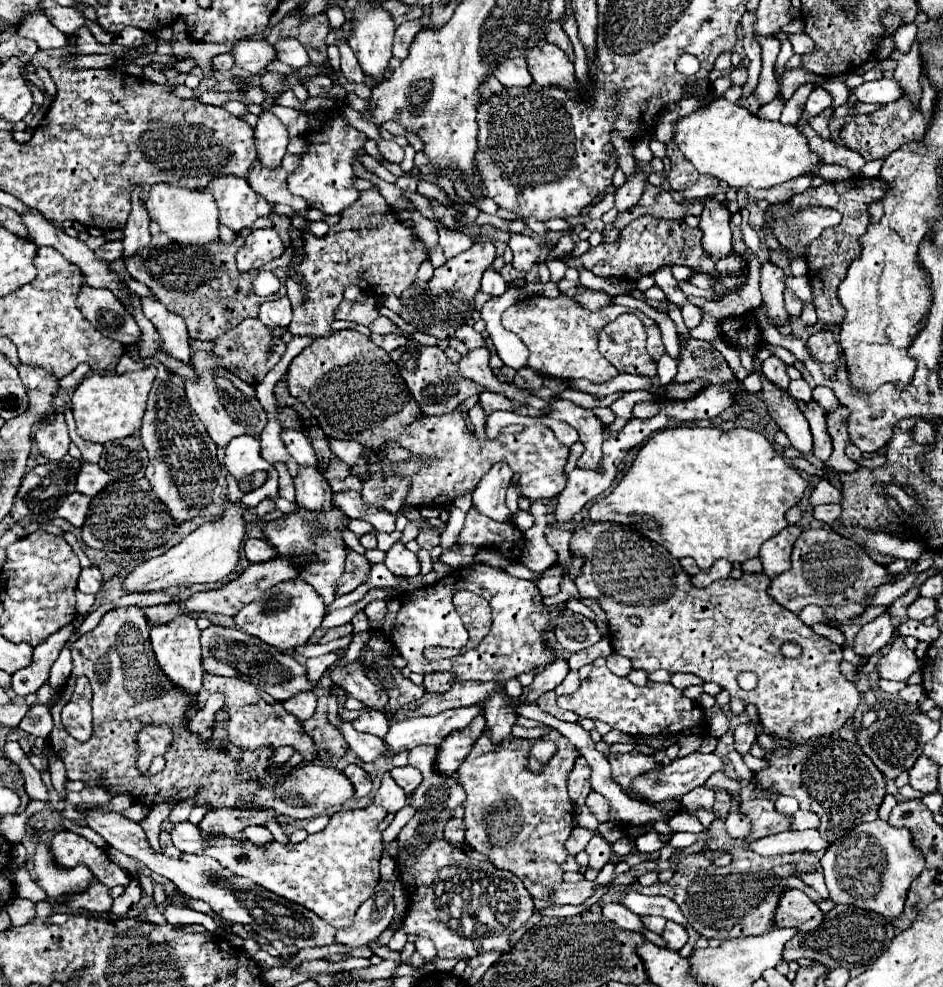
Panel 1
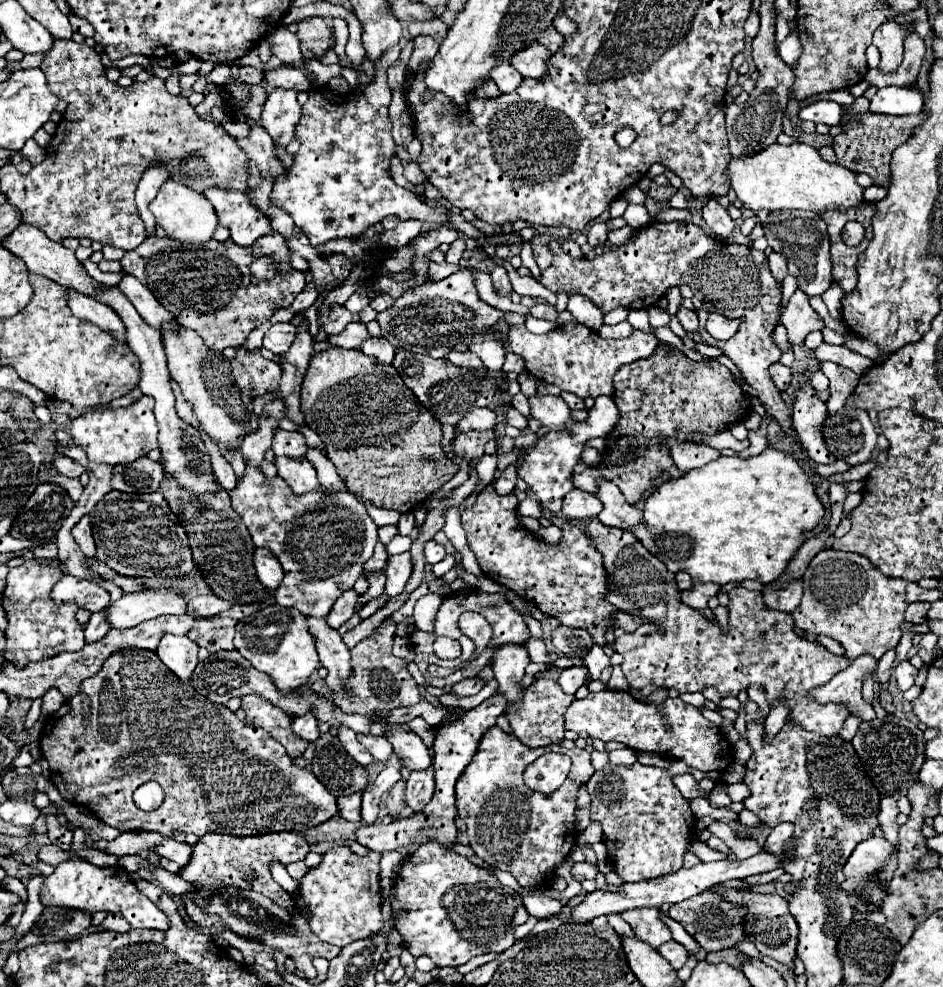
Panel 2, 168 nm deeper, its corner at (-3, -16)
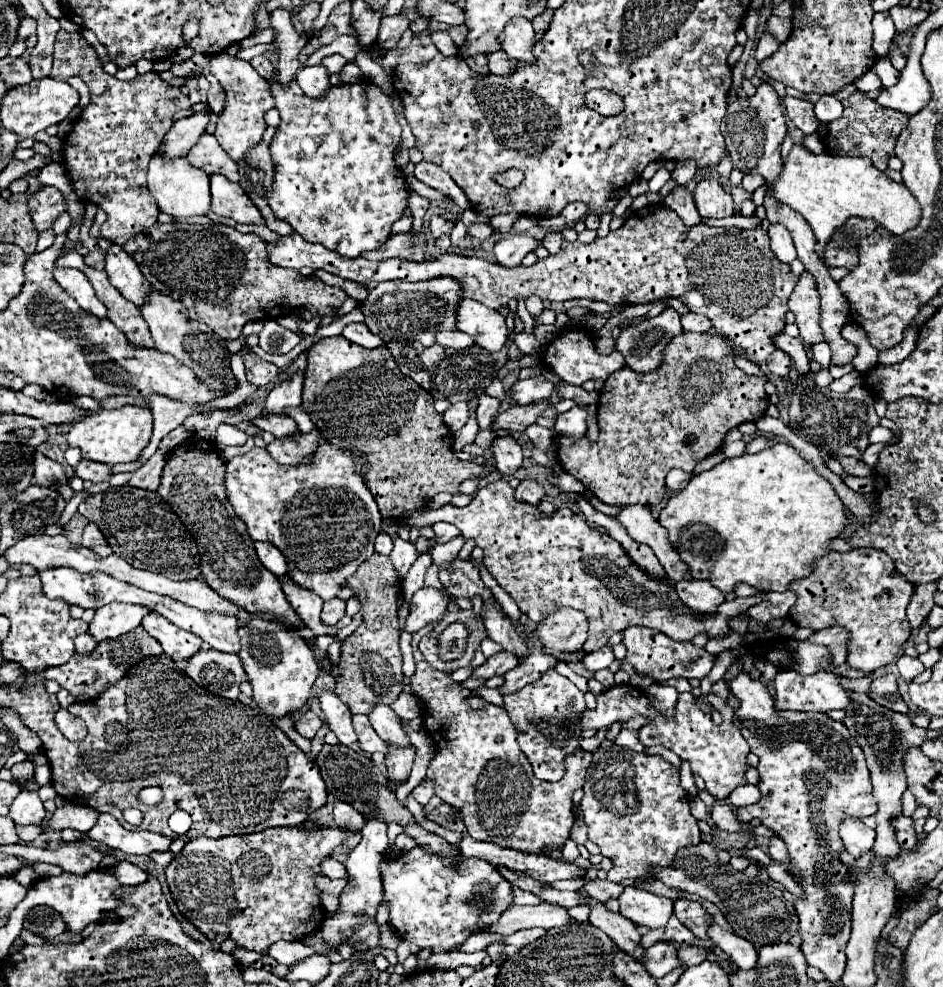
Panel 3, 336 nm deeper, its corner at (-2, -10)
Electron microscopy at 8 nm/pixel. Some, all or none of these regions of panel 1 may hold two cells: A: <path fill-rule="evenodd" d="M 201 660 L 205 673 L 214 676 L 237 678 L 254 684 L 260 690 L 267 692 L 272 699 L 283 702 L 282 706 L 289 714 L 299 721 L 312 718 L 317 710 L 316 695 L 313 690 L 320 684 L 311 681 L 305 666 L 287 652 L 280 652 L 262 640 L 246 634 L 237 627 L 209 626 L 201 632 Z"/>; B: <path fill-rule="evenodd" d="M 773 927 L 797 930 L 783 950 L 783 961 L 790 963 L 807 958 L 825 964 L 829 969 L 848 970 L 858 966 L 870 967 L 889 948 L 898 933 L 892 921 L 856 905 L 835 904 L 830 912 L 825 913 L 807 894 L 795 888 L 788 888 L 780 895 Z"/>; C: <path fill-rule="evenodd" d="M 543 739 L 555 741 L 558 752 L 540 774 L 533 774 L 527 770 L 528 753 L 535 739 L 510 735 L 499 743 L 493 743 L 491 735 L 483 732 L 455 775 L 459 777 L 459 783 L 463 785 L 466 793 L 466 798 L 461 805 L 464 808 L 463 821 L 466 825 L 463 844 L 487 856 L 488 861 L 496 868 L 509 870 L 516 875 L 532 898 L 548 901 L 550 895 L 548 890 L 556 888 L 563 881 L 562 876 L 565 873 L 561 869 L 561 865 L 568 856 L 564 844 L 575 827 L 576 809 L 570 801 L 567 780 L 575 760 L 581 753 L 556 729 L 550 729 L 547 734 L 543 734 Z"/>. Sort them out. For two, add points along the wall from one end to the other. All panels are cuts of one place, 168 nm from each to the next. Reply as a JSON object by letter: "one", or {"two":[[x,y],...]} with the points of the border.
{"A":{"two":[[312,691],[300,691],[283,702]]},"B":{"two":[[825,913],[821,922],[815,927],[809,931],[797,933]]},"C":"one"}

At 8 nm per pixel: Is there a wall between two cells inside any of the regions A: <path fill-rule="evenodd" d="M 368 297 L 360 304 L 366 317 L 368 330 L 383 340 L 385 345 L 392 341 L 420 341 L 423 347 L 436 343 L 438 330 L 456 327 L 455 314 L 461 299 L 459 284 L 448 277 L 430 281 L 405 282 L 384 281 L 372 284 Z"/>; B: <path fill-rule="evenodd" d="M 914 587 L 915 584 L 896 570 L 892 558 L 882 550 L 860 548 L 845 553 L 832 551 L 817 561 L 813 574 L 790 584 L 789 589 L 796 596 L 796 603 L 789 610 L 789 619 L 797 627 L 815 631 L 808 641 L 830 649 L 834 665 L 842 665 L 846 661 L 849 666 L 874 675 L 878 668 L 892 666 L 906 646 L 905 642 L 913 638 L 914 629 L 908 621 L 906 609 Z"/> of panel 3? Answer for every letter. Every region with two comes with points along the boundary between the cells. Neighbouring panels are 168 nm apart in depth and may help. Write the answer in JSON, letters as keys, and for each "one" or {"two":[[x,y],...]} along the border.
{"A":"one","B":{"two":[[815,631],[836,624],[845,628],[849,635],[846,660]]}}

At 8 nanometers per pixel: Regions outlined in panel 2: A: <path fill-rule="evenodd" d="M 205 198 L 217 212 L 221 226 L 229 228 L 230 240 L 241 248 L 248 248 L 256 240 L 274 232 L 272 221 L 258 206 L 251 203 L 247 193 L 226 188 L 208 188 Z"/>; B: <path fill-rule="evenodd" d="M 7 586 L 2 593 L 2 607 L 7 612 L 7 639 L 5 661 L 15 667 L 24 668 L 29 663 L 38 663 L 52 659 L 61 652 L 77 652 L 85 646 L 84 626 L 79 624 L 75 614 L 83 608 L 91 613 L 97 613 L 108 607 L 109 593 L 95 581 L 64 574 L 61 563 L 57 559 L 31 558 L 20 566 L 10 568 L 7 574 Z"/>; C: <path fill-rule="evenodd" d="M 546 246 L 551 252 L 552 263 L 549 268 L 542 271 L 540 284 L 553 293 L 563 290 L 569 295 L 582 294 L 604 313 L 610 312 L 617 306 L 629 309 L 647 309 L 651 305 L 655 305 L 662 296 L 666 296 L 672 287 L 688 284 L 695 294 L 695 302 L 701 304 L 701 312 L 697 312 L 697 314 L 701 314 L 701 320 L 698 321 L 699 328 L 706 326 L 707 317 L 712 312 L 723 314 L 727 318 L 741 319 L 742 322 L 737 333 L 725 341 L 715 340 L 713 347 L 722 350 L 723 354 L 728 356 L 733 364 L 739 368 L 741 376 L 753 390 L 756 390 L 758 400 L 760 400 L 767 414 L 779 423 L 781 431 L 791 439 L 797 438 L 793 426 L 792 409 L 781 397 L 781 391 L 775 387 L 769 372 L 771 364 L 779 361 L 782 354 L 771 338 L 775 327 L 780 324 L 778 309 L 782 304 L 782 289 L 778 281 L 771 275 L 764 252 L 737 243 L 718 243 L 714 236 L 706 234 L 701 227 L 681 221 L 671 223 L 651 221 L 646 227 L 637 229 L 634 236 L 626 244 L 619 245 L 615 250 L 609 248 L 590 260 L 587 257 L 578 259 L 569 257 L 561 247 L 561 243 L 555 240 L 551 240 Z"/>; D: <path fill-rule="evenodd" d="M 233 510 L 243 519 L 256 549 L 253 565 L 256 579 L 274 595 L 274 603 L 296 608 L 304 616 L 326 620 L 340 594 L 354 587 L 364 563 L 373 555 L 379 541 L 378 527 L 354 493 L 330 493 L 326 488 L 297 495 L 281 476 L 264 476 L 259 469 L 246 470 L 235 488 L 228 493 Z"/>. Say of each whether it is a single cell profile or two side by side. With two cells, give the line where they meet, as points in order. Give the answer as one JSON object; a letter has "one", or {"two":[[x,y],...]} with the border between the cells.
{"A":"one","B":{"two":[[65,574],[53,586],[49,595],[57,603],[73,601],[79,608]]},"C":"one","D":{"two":[[256,547],[264,547],[282,567],[283,577],[273,594]]}}

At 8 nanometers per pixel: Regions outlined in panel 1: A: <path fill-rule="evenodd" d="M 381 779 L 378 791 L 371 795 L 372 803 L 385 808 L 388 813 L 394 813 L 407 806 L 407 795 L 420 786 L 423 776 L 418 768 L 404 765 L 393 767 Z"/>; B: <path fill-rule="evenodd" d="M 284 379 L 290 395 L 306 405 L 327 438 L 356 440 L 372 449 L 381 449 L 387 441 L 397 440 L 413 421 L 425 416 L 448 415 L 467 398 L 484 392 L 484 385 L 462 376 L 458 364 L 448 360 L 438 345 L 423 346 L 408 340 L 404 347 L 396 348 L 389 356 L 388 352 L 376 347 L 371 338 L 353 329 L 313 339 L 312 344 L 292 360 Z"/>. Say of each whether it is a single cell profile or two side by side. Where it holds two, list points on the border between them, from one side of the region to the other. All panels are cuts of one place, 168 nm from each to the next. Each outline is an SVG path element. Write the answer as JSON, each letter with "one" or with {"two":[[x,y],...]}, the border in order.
{"A":{"two":[[390,771],[391,778],[406,795]]},"B":{"two":[[391,356],[391,360],[404,380],[408,391],[425,415]]}}

